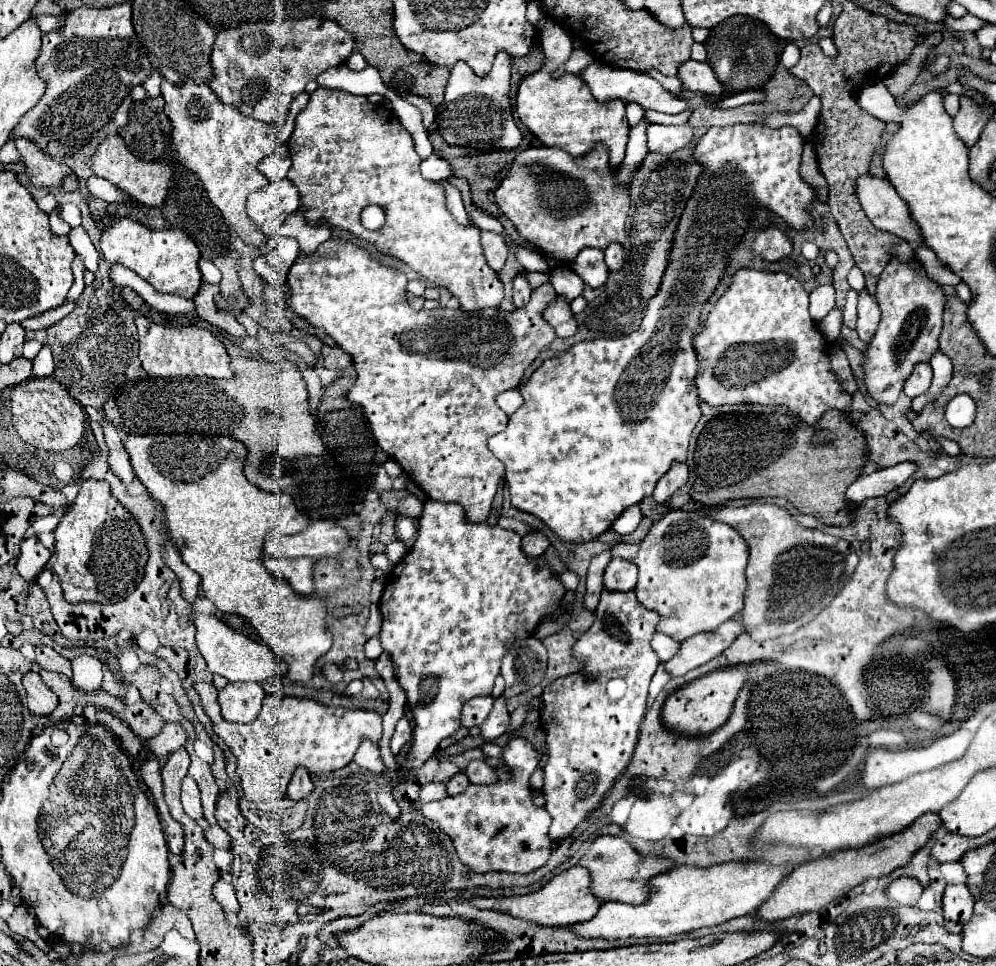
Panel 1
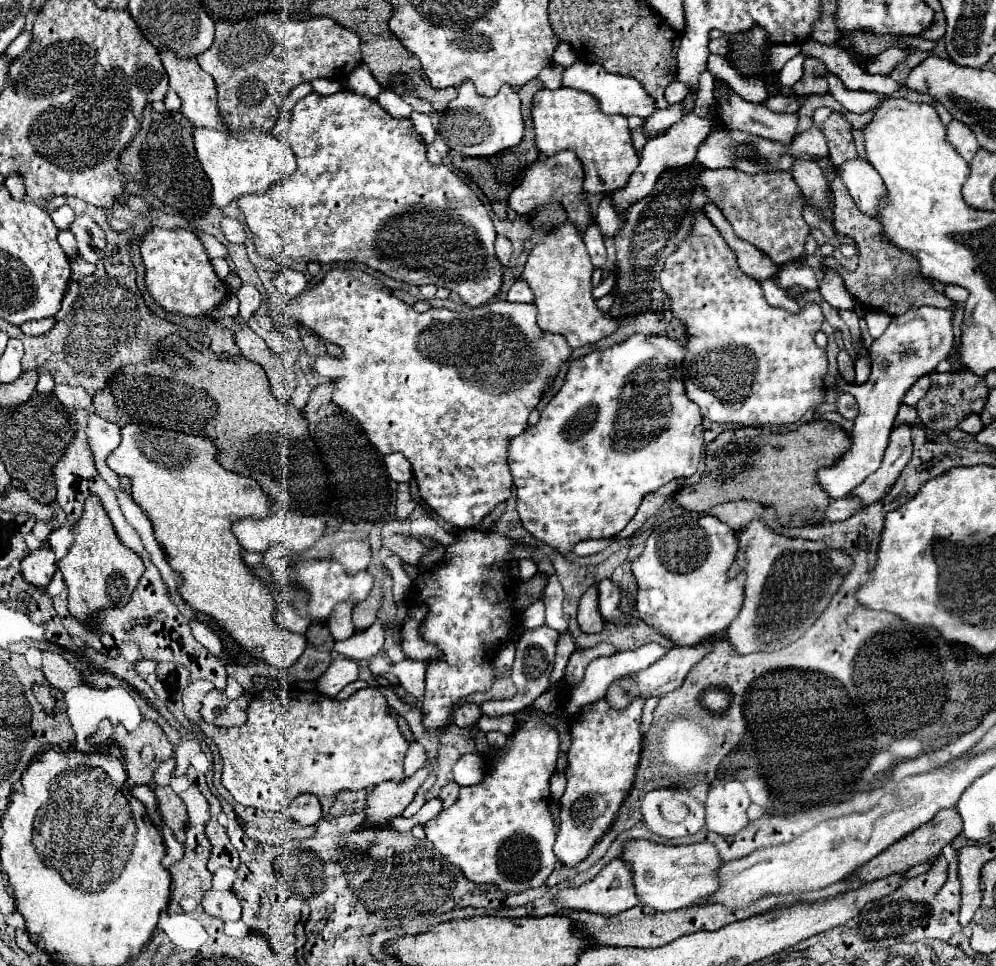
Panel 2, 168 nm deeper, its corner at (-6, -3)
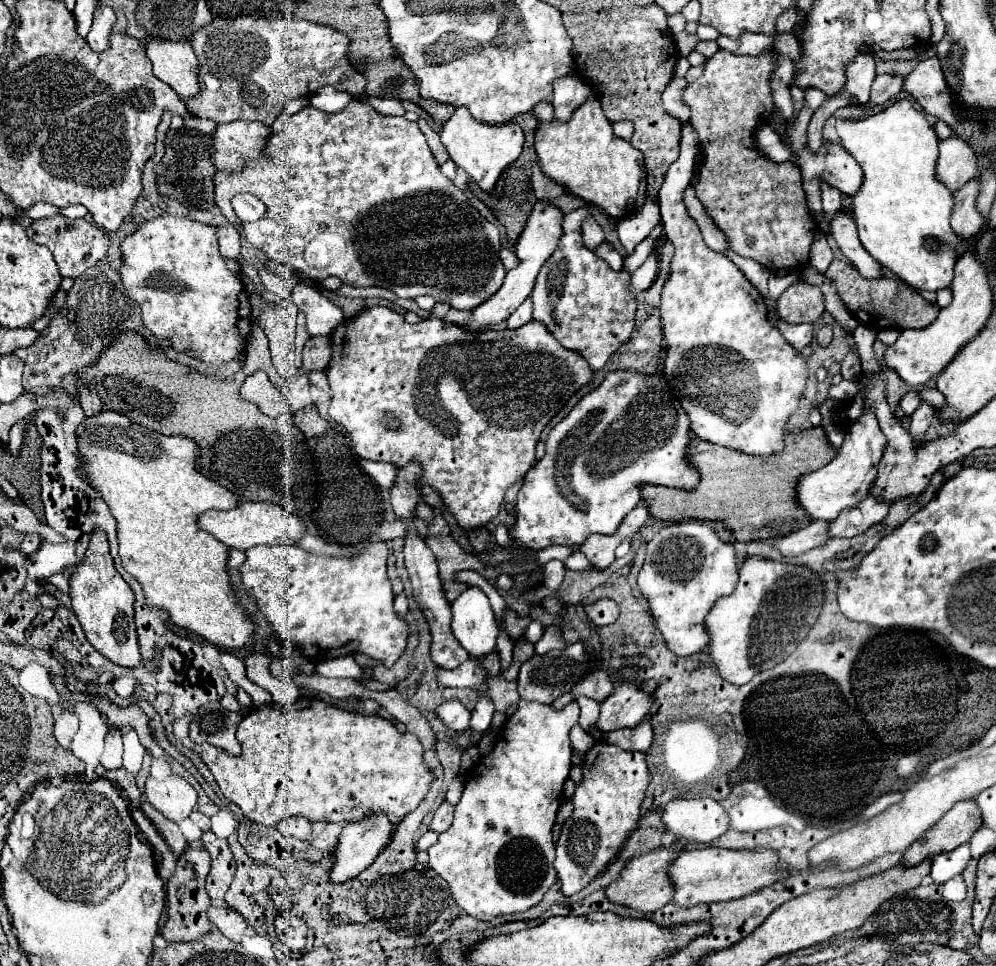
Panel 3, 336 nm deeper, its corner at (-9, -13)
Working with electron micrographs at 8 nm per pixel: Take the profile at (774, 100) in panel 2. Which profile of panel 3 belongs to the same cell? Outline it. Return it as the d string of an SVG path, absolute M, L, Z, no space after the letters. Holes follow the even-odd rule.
M881 74L875 78L875 88L871 92L871 100L867 102L867 106L875 106L875 104L885 104L887 100L891 100L893 96L897 96L903 90L903 76L899 74Z

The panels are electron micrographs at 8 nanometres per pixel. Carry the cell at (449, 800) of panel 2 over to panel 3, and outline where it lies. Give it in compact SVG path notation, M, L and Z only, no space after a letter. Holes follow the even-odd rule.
M443 802L443 804L439 806L439 810L435 812L433 822L431 822L429 828L431 828L433 832L441 834L441 832L445 832L445 830L451 826L451 822L453 822L453 806L447 804L447 802Z

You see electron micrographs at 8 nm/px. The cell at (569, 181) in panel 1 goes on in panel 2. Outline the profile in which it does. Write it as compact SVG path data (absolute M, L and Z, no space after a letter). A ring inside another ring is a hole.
M558 152L556 156L544 158L544 160L536 160L532 164L528 164L528 168L522 174L520 184L512 190L510 198L508 198L508 206L518 212L520 216L530 216L536 206L540 204L548 204L548 202L562 202L566 206L567 217L570 222L574 222L578 234L582 236L584 230L588 228L588 224L594 224L594 216L590 212L590 206L582 203L582 184L584 184L584 168L582 162L576 158L574 152ZM568 200L570 205L568 206Z

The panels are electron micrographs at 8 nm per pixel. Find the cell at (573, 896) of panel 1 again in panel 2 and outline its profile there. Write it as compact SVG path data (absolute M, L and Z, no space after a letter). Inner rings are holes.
M614 858L590 882L578 886L578 888L564 888L562 892L558 892L552 904L558 910L584 910L584 912L590 912L590 914L600 914L604 918L610 918L610 916L616 916L616 914L636 906L638 898L634 894L632 872L628 870L628 866L624 862L620 862L620 858Z

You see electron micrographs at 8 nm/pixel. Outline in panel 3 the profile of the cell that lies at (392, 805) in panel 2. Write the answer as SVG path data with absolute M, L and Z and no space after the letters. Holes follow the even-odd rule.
M373 814L369 816L367 820L363 822L357 822L357 824L347 824L339 838L337 838L337 844L335 844L335 850L333 850L333 866L329 870L329 882L331 884L341 884L341 882L347 882L351 878L355 878L357 874L361 874L377 856L379 852L387 846L387 842L391 840L391 822L387 820L385 814Z

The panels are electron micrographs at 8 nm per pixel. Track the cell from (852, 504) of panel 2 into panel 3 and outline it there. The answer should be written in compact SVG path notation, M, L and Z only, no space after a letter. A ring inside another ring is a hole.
M811 522L809 526L779 538L773 542L775 550L779 550L783 556L799 556L811 548L823 546L827 542L827 522Z

